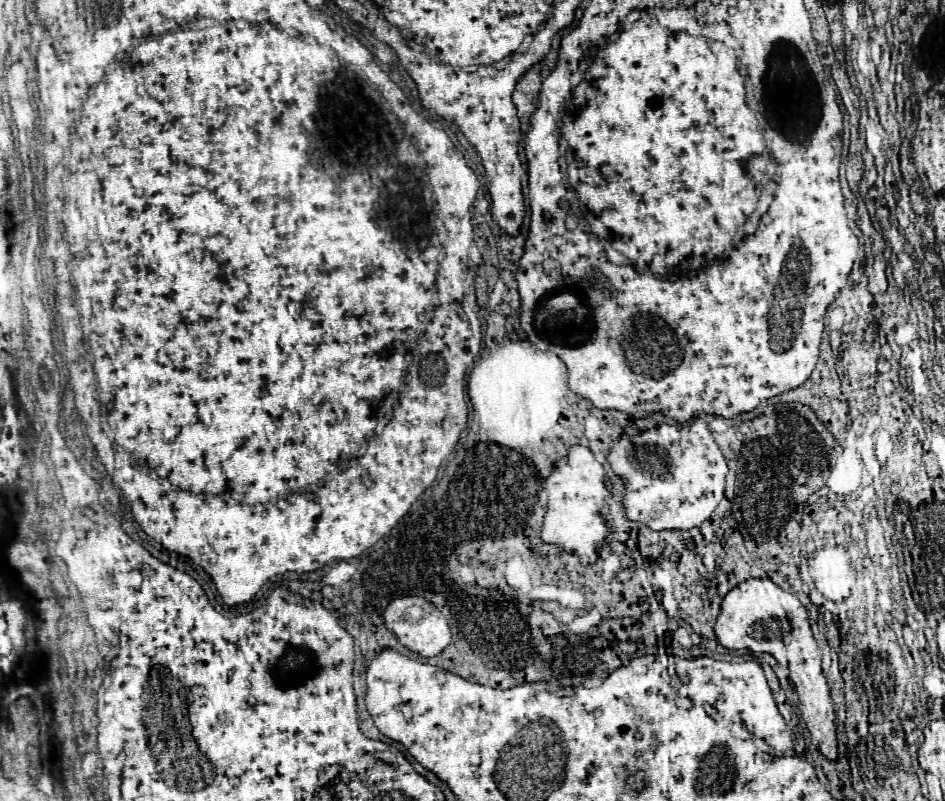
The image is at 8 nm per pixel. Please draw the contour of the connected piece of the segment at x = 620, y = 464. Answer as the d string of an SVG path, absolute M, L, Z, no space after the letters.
M695 418L687 424L659 424L657 428L641 430L635 436L621 434L621 438L611 446L607 454L611 470L623 480L623 508L629 520L641 522L651 530L691 530L705 522L717 504L725 498L725 474L727 462L707 430L703 418Z

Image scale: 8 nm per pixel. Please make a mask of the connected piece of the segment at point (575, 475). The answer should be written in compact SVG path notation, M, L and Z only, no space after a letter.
M573 446L563 464L559 464L545 482L545 490L549 494L549 506L541 530L543 542L551 542L561 546L563 550L575 552L585 564L597 560L597 550L603 544L605 536L611 532L605 526L603 516L599 514L607 488L605 488L605 470L595 460L589 448Z

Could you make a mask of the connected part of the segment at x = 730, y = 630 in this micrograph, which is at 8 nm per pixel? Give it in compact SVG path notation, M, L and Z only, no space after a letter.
M749 578L737 584L721 602L721 612L715 624L715 636L725 648L747 648L751 652L769 652L781 664L789 668L789 678L799 694L799 710L807 722L813 744L819 752L835 760L837 740L835 740L835 710L829 696L829 686L821 670L821 650L813 638L809 616L805 606L797 596L781 590L769 578Z

